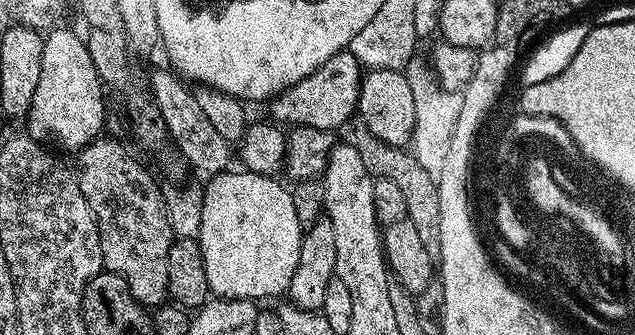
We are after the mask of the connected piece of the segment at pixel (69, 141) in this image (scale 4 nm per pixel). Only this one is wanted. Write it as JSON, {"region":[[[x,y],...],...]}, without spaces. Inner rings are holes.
{"region":[[[54,27],[44,37],[43,70],[39,70],[39,86],[35,86],[35,98],[31,98],[27,134],[31,139],[39,141],[50,149],[62,148],[65,152],[76,154],[102,135],[101,127],[105,124],[106,93],[103,91],[101,79],[97,77],[95,62],[91,62],[89,47],[85,45],[84,39],[80,35],[77,37],[71,29],[63,27]]]}

